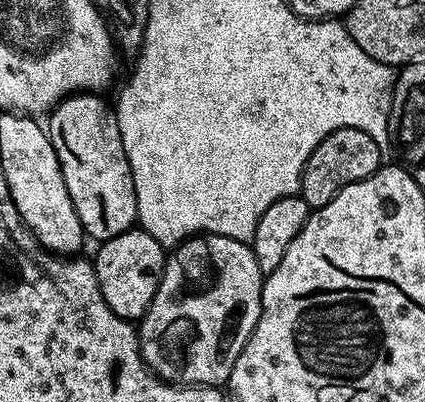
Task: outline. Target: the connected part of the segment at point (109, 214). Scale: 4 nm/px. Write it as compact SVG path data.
M98 93L68 95L48 115L48 134L60 161L60 173L64 173L64 185L68 185L68 197L72 197L83 232L89 238L91 235L94 241L116 237L138 223L138 198L132 169L128 165L128 153L124 153L124 141L120 137L118 116L115 108L111 104L109 107L102 98Z

